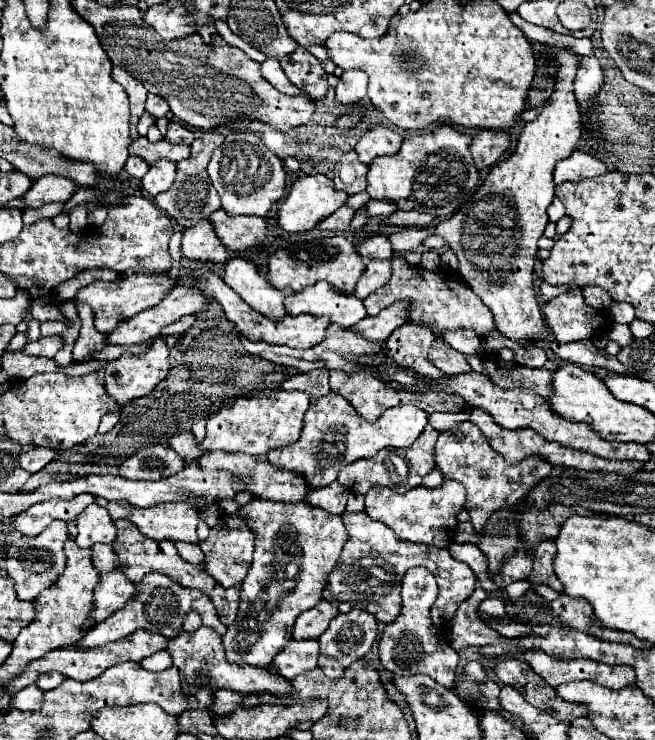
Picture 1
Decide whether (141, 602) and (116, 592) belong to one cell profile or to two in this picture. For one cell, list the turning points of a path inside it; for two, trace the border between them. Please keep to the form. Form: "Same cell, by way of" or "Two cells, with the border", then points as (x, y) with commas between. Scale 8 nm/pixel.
Two cells, with the border (95, 624), (107, 620), (108, 617), (112, 616), (112, 613), (124, 607), (125, 602), (133, 597), (134, 583)

